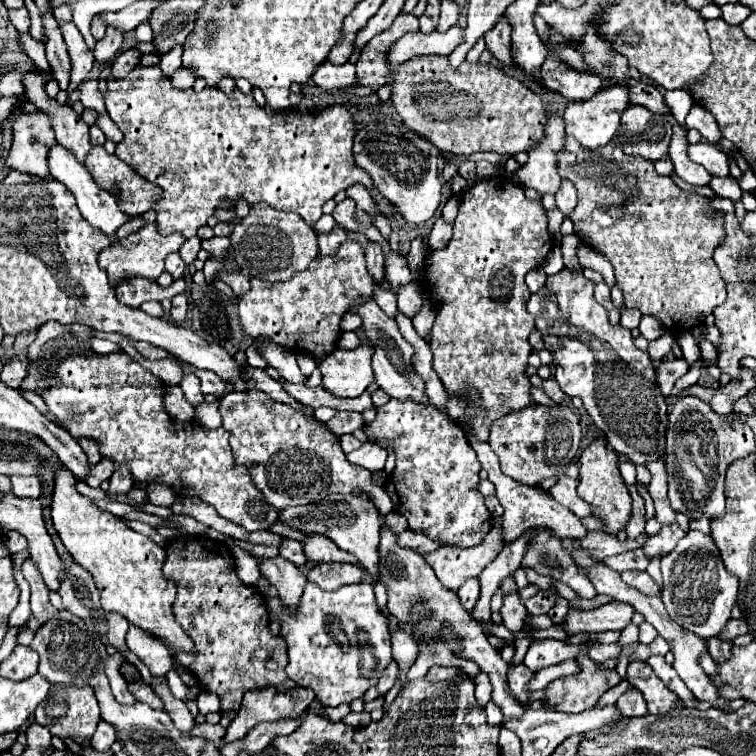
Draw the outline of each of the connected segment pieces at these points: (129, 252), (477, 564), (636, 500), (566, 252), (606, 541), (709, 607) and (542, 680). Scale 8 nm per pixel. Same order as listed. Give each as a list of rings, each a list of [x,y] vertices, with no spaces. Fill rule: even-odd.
[[[145,224],[141,226],[137,232],[129,234],[127,238],[119,240],[119,244],[111,244],[109,248],[101,250],[99,254],[99,266],[103,270],[107,270],[109,280],[113,286],[119,284],[119,280],[127,278],[127,276],[143,276],[149,280],[157,280],[163,272],[163,262],[165,256],[171,252],[179,252],[179,248],[183,246],[187,238],[183,234],[171,234],[171,236],[161,236],[157,232],[157,224]]]
[[[493,524],[485,540],[475,548],[441,546],[439,550],[425,556],[427,564],[433,568],[435,576],[447,590],[459,590],[459,586],[471,578],[479,576],[481,570],[495,560],[501,552],[501,524]]]
[[[635,484],[629,486],[629,494],[633,498],[633,510],[631,510],[631,520],[627,524],[627,538],[637,538],[645,530],[645,500]]]
[[[569,234],[569,236],[563,236],[561,240],[561,250],[563,250],[563,262],[565,262],[565,268],[571,268],[571,270],[581,270],[579,262],[577,262],[577,256],[575,256],[575,250],[579,246],[579,236],[575,234]]]
[[[589,532],[583,540],[571,540],[571,538],[563,538],[563,548],[567,552],[571,552],[573,544],[579,542],[583,548],[589,550],[589,554],[595,558],[595,560],[605,560],[609,556],[615,556],[615,554],[621,554],[621,552],[629,552],[629,550],[635,550],[635,548],[641,548],[645,542],[647,542],[647,532],[643,532],[643,536],[639,536],[639,540],[617,540],[617,536],[611,536],[607,532]]]
[[[689,530],[685,538],[679,540],[673,552],[661,558],[663,572],[663,604],[673,622],[697,634],[703,640],[717,636],[727,620],[731,618],[731,608],[737,602],[737,576],[731,576],[725,570],[725,564],[715,548],[711,536]]]
[[[571,660],[535,672],[533,680],[529,682],[529,690],[541,690],[541,688],[547,688],[547,684],[551,684],[551,680],[557,680],[557,678],[567,676],[567,674],[569,674],[569,668],[571,668]]]

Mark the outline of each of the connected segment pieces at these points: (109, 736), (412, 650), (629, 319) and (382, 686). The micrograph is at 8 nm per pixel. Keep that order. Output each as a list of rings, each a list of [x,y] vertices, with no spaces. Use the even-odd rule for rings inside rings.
[[[101,720],[97,724],[97,730],[95,730],[93,738],[91,738],[91,744],[95,746],[95,750],[107,750],[107,748],[113,746],[115,740],[117,740],[117,736],[115,736],[115,730],[111,728],[111,724]]]
[[[387,614],[389,618],[389,626],[391,626],[391,644],[393,644],[393,658],[399,664],[399,680],[401,684],[407,684],[407,670],[411,668],[411,664],[415,662],[417,656],[417,642],[413,640],[411,634],[403,632],[397,628],[397,620],[395,616]]]
[[[623,308],[621,310],[621,326],[625,326],[625,328],[629,328],[629,330],[633,330],[633,328],[637,328],[639,326],[639,320],[641,320],[641,312],[635,312],[635,310],[627,310],[627,308]]]
[[[393,660],[393,662],[385,668],[383,676],[379,678],[379,684],[377,684],[377,688],[379,688],[379,696],[385,696],[387,690],[395,684],[395,680],[397,680],[397,664],[395,664],[395,660]]]

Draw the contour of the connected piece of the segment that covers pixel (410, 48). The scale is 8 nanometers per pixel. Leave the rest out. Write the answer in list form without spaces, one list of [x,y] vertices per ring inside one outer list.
[[[453,26],[449,32],[409,32],[407,36],[401,36],[389,50],[387,50],[387,62],[391,66],[399,66],[415,56],[429,56],[429,54],[443,54],[449,56],[457,44],[463,38],[463,28]]]

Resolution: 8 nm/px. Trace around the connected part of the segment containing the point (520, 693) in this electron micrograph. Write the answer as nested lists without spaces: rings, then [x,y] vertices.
[[[519,664],[519,666],[513,666],[507,676],[509,676],[511,696],[515,696],[515,700],[519,700],[519,704],[529,706],[529,694],[531,692],[527,692],[527,682],[531,680],[533,672],[527,670],[525,664]]]

